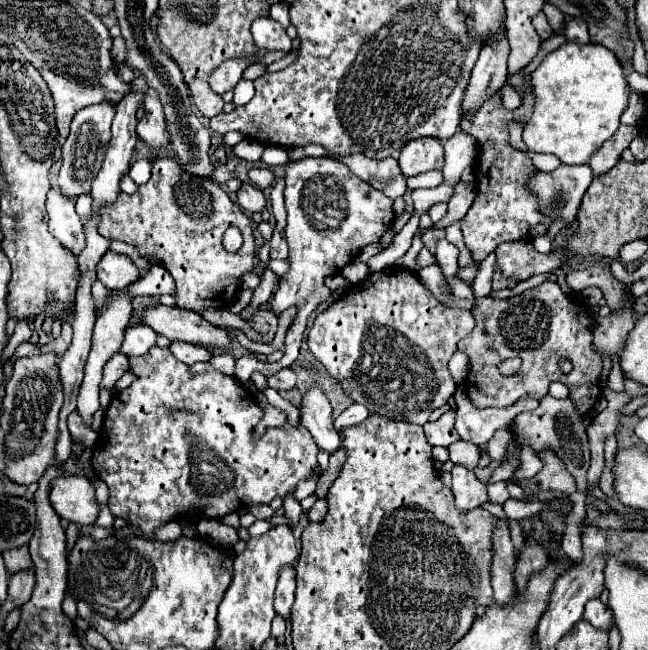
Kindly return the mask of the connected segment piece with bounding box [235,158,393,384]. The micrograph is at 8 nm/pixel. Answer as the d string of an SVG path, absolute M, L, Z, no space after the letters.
M301 158L287 164L285 208L289 270L279 278L279 288L273 294L271 310L283 312L289 306L297 306L297 314L295 322L287 330L285 356L279 362L261 362L255 354L237 360L235 378L241 384L245 384L255 370L267 378L297 360L307 318L319 304L331 298L331 290L325 288L325 278L329 274L339 274L347 262L357 258L363 246L377 244L393 222L393 200L359 180L345 164L331 158Z

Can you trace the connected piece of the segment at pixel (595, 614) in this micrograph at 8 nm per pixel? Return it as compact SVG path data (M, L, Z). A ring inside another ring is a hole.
M589 600L585 604L585 614L583 614L583 620L587 620L591 626L599 628L599 630L611 630L613 626L613 614L611 610L601 602L601 600Z

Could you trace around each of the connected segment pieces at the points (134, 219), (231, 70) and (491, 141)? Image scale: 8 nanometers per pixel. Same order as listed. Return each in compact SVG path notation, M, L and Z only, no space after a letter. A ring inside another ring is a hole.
M167 156L157 158L157 160L153 162L153 174L151 174L151 180L149 180L147 184L139 186L135 194L123 194L123 192L121 192L121 194L119 194L119 200L115 200L115 204L111 204L111 208L103 208L103 220L101 220L101 224L99 224L99 234L105 236L105 238L109 238L109 240L121 240L121 242L127 242L127 244L135 246L135 248L139 250L139 254L141 254L143 258L147 258L147 260L149 260L151 254L155 254L157 264L161 264L165 270L169 270L169 274L173 276L175 284L177 284L177 294L175 294L177 306L179 306L179 308L189 308L189 310L229 308L229 306L233 304L233 300L235 300L235 294L239 292L241 276L243 276L245 272L253 272L253 270L255 270L255 264L257 264L257 254L255 254L257 248L255 248L255 242L253 242L251 220L243 214L243 210L241 210L235 202L231 202L231 198L227 196L227 192L225 192L217 182L213 182L213 180L195 180L193 176L187 176L187 172L183 172L183 170L179 168L177 160L167 158ZM229 226L237 226L237 228L241 230L241 234L243 234L243 246L241 246L235 254L229 254L229 252L223 248L223 232L225 232Z
M251 56L249 58L231 58L221 62L209 76L211 90L217 94L225 94L235 88L235 84L241 80L245 68L251 66Z
M519 72L511 78L511 86L527 88L527 92L521 94L523 104L517 110L507 110L501 104L501 94L495 94L491 96L491 100L487 100L487 104L483 104L483 108L479 108L479 112L473 112L473 116L463 120L461 124L461 130L471 134L479 144L479 156L475 162L477 196L469 212L461 220L461 232L463 232L465 244L471 250L473 260L477 262L481 262L491 252L495 252L495 248L503 242L513 242L523 238L533 240L537 236L543 236L551 226L551 220L541 212L537 212L537 200L527 188L529 172L533 172L535 166L525 152L519 152L509 144L509 134L507 134L509 120L517 118L525 122L531 118L531 106L533 106L531 84L529 84L529 78L523 80L523 74Z

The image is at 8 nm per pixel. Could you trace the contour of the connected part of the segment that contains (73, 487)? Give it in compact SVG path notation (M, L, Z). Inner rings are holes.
M61 476L51 484L49 498L63 520L81 524L81 528L91 528L101 510L95 488L85 476Z

